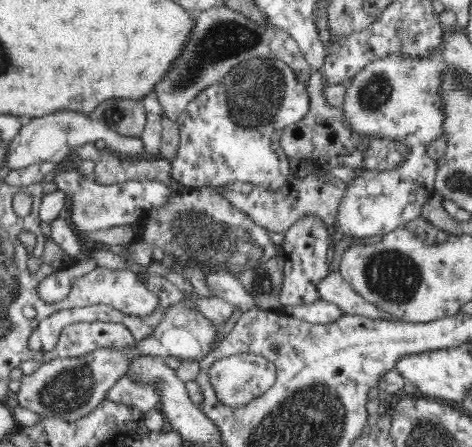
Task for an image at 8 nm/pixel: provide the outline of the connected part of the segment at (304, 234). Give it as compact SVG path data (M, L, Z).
M312 217L299 221L299 224L293 227L293 231L285 233L285 241L281 245L284 253L282 255L284 281L281 303L284 307L305 308L323 300L320 286L325 282L325 279L329 279L329 275L332 273L329 257L327 257L330 233L329 229Z

